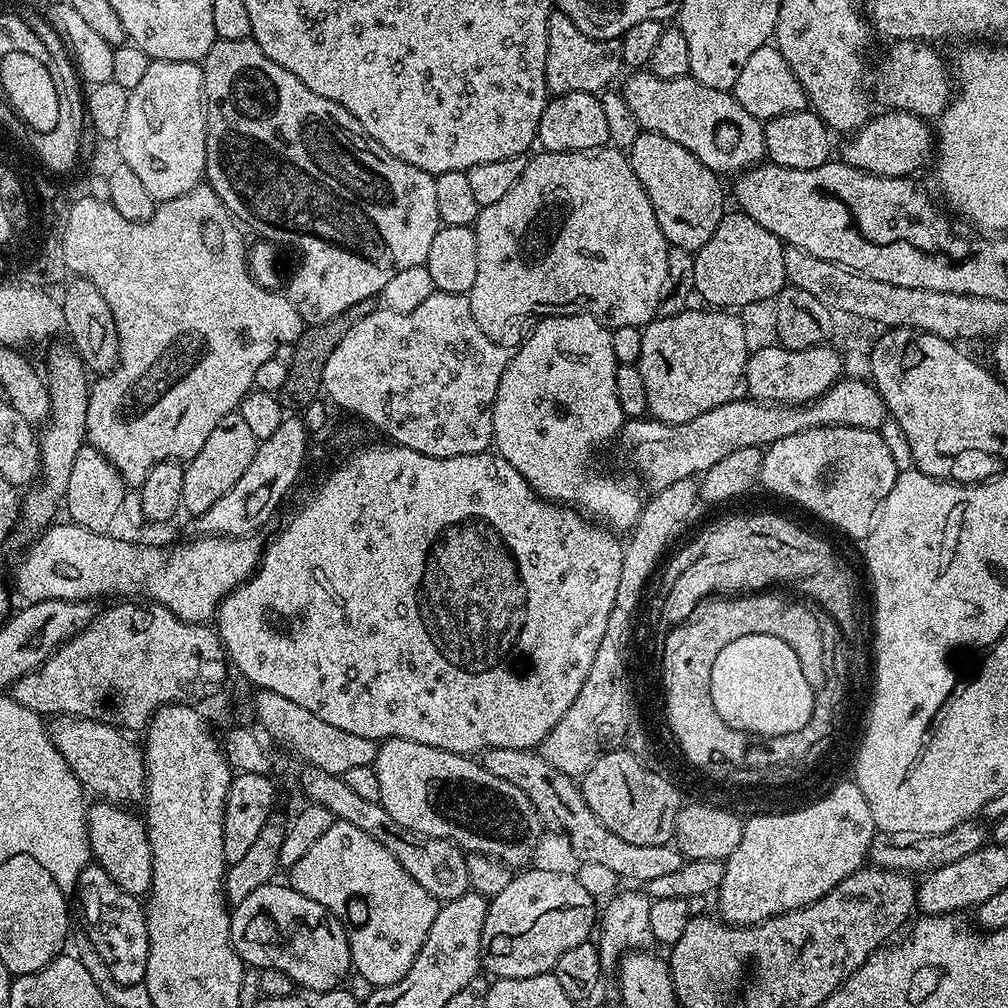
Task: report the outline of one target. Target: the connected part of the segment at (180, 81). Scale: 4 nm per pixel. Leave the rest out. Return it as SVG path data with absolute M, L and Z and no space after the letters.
M153 60L142 82L128 94L126 122L122 122L116 142L121 148L123 164L130 166L138 179L158 202L178 198L205 179L208 117L204 103L204 69L191 60Z

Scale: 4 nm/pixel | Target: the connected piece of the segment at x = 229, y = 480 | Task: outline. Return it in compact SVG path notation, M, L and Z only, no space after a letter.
M239 411L222 418L222 422L214 426L210 438L206 438L206 446L198 450L195 458L187 461L180 499L183 511L199 514L210 510L210 506L214 506L214 502L218 502L218 498L222 498L222 494L226 494L230 486L242 478L246 466L250 466L250 461L254 458L257 443L246 422L242 422Z

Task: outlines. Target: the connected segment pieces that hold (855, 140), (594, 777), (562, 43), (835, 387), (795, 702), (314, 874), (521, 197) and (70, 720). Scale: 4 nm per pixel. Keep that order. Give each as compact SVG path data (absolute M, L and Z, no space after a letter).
M884 110L881 116L870 118L857 132L851 133L844 144L843 163L860 168L863 172L875 172L877 176L912 176L915 168L931 161L934 156L934 132L928 129L929 121L913 112Z
M624 755L607 756L591 769L588 784L581 788L588 793L586 806L594 810L606 830L614 830L618 838L626 838L626 842L634 842L634 846L658 846L673 839L682 796L667 775L656 772L650 776L632 757Z
M553 11L548 17L548 49L546 50L546 86L552 96L571 92L599 94L622 72L620 50L615 40L591 40L566 14Z
M841 378L810 404L770 404L751 398L733 398L714 410L706 410L706 414L698 414L698 418L690 418L690 422L681 424L663 424L651 418L628 418L618 433L620 452L624 460L649 484L652 490L667 490L671 484L703 474L714 466L714 462L722 462L726 454L734 454L734 450L742 450L746 446L759 448L790 434L798 434L811 428L826 426L854 426L880 430L884 427L886 409L880 392L867 379Z
M750 634L730 642L714 658L714 666L706 677L706 696L710 706L718 710L720 722L753 737L767 738L794 734L794 730L806 726L812 713L814 686L806 682L798 654L785 640Z
M336 820L326 834L298 858L290 870L290 886L306 898L333 912L344 928L350 946L352 968L368 986L398 982L408 973L430 925L434 923L438 901L433 898L366 830Z
M605 146L596 149L595 152L545 152L537 151L537 156L525 163L522 174L514 186L503 198L498 198L490 206L481 208L476 215L476 237L478 238L478 275L474 277L474 286L466 293L470 302L470 314L474 314L474 322L482 326L482 330L488 336L499 337L499 332L507 326L511 320L519 316L532 316L537 314L560 314L565 310L584 312L587 316L593 316L598 323L609 329L622 326L634 326L643 329L644 325L657 319L660 306L660 295L664 293L666 282L666 258L668 257L669 243L658 226L658 218L654 218L654 206L650 206L650 198L638 182L638 174L634 174L632 164L627 155L619 148Z
M61 714L53 720L56 721L51 721L50 735L54 746L91 795L93 792L101 801L121 806L136 806L143 801L144 753L124 737L127 735L117 725Z

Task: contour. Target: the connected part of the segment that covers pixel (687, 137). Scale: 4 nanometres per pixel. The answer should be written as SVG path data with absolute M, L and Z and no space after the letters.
M636 70L629 76L632 77L622 87L622 95L626 106L630 106L634 112L634 118L638 118L643 131L670 138L670 142L678 142L678 146L690 150L690 154L697 156L711 172L717 174L739 174L756 167L765 159L764 124L756 120L754 114L746 114L746 110L742 110L731 92L702 86L702 82L698 82L691 74L682 78L658 78L653 72Z

